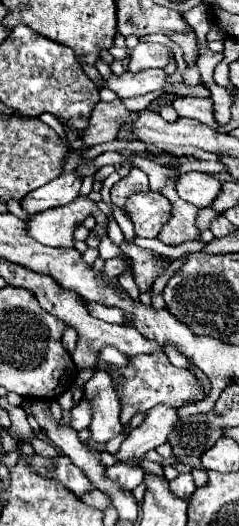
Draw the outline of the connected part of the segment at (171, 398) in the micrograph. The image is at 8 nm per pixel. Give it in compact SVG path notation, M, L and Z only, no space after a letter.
M153 352L153 354L139 354L129 358L131 364L127 368L113 366L113 374L121 372L125 376L125 384L117 388L117 396L121 404L137 404L139 412L147 414L157 404L171 404L175 408L183 406L185 402L197 402L203 398L203 388L195 380L195 376L187 370L171 366L165 352Z

